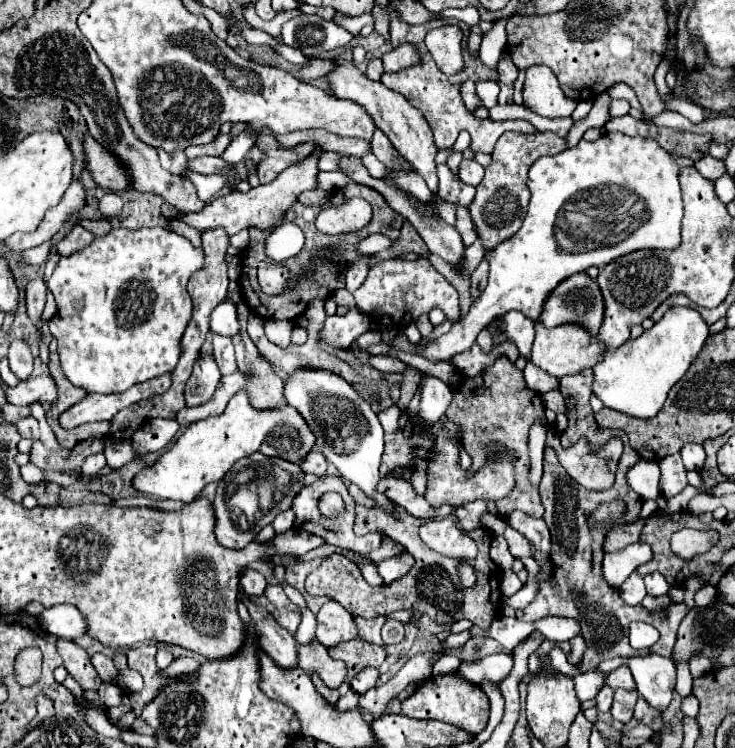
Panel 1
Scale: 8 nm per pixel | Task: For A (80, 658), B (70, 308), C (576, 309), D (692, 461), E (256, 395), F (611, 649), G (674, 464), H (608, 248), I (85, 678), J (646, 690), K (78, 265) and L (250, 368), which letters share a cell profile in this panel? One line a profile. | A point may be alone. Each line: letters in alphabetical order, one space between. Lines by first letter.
A I
B K
C
D
E L
F
G
H
J

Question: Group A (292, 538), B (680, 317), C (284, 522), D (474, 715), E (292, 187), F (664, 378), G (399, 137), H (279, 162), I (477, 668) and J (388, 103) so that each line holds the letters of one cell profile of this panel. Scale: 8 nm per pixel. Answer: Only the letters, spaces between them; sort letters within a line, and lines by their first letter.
A
B F
C
D
E
G J
H
I

